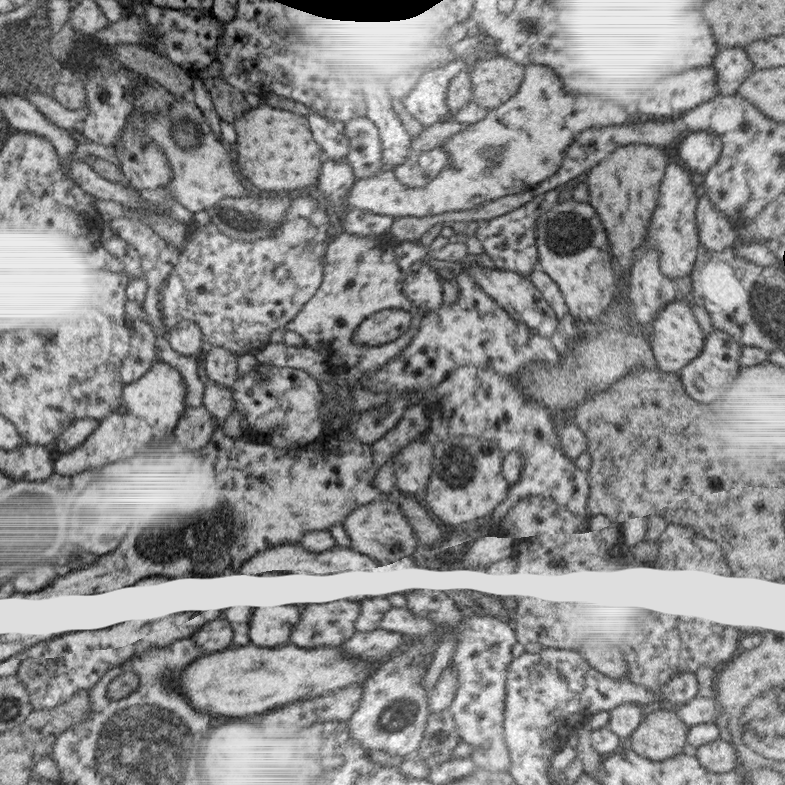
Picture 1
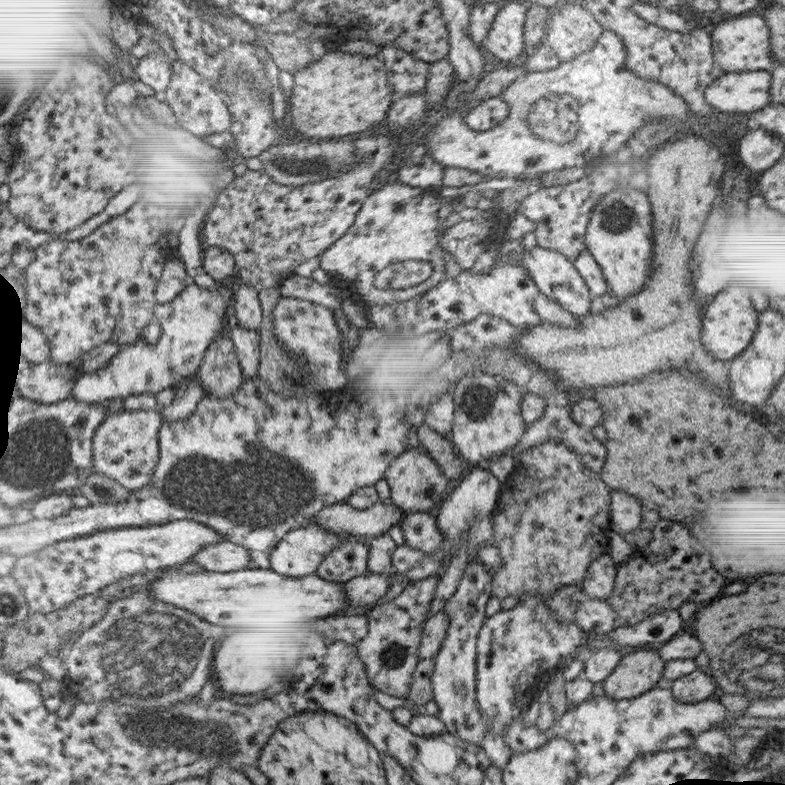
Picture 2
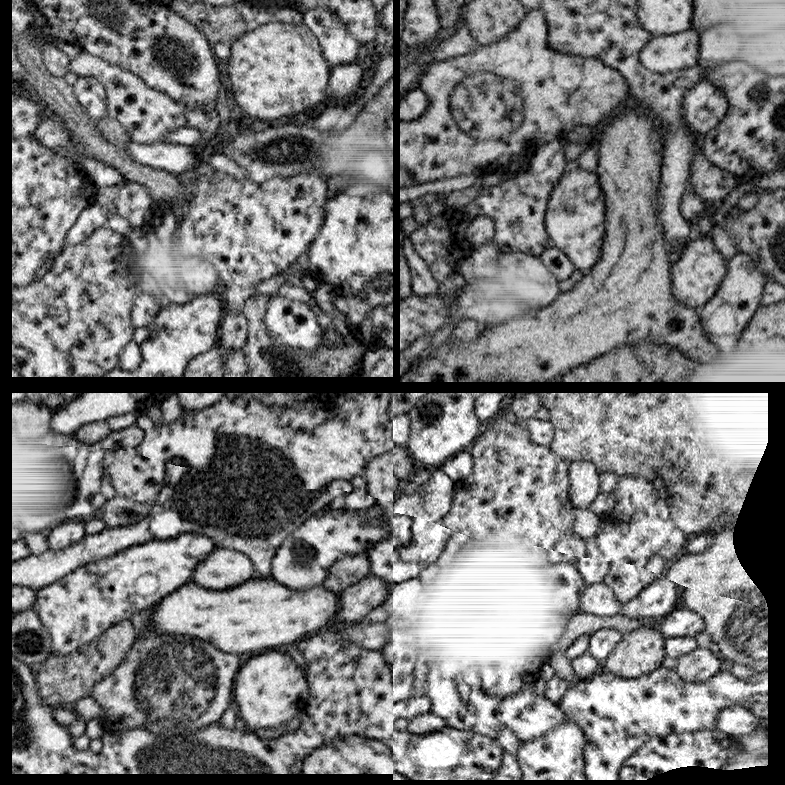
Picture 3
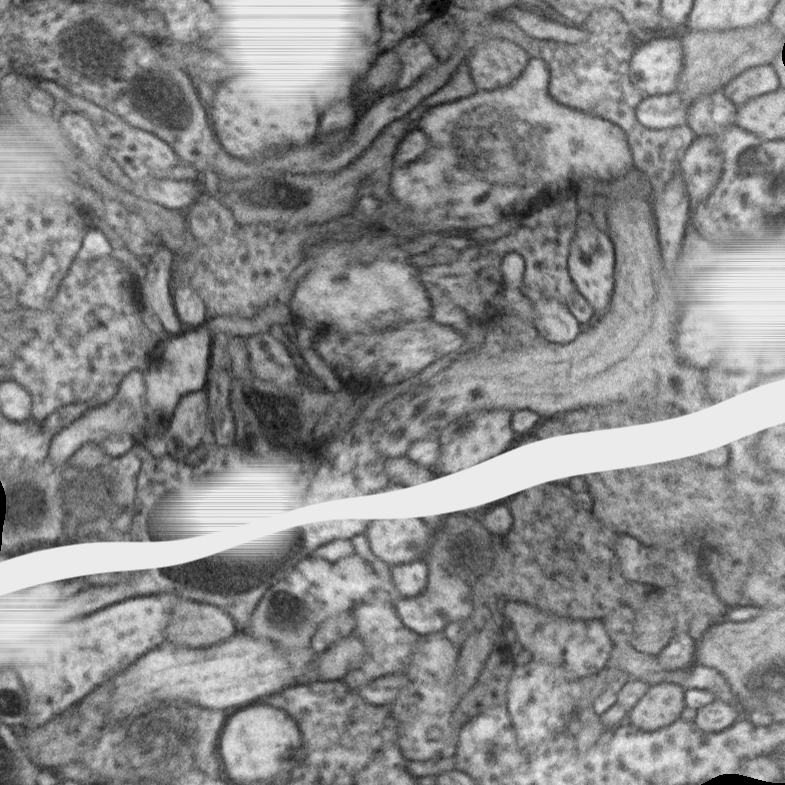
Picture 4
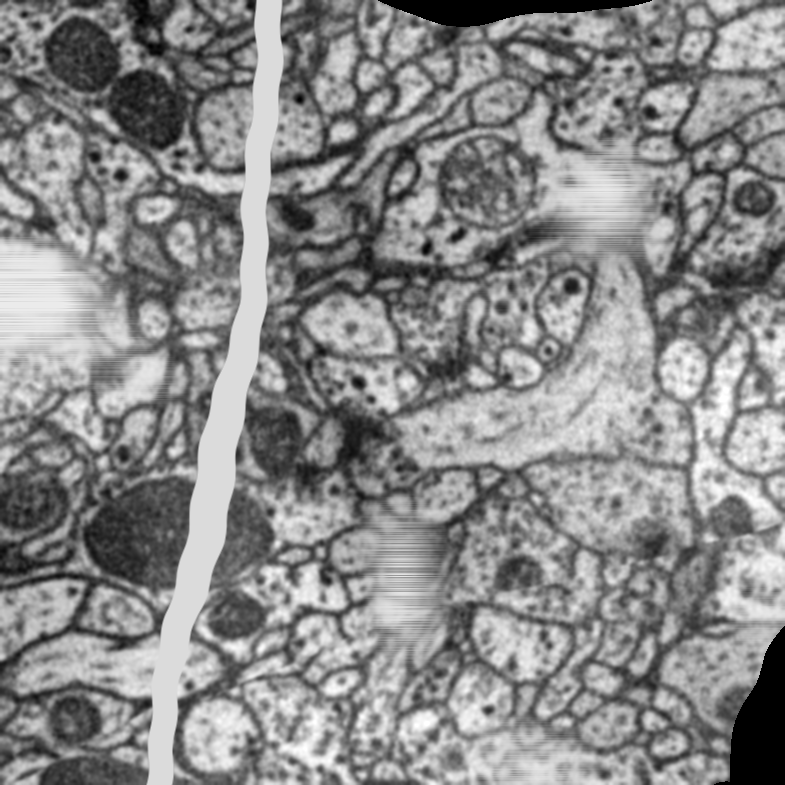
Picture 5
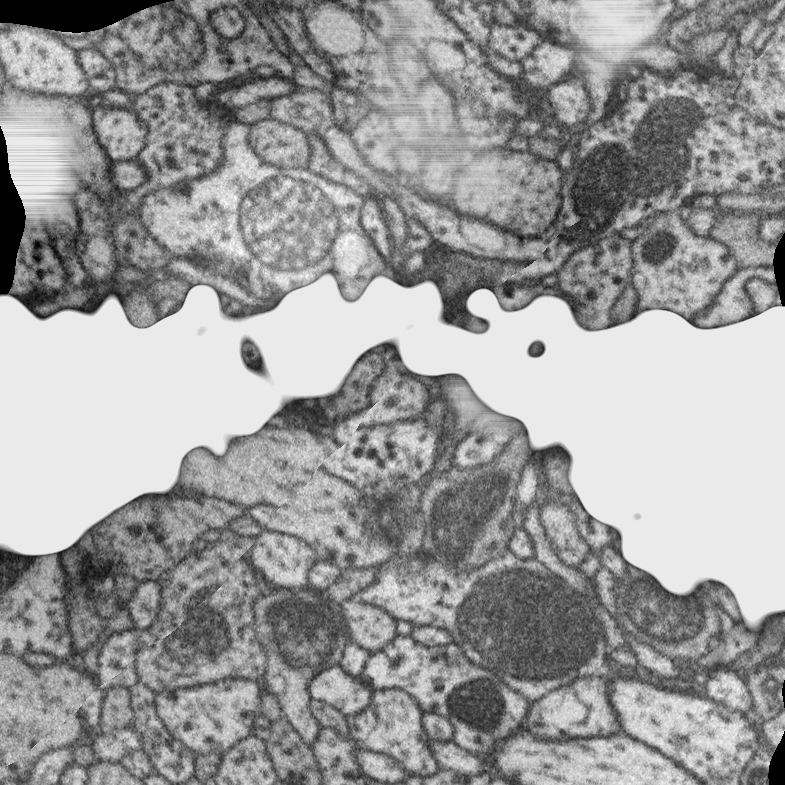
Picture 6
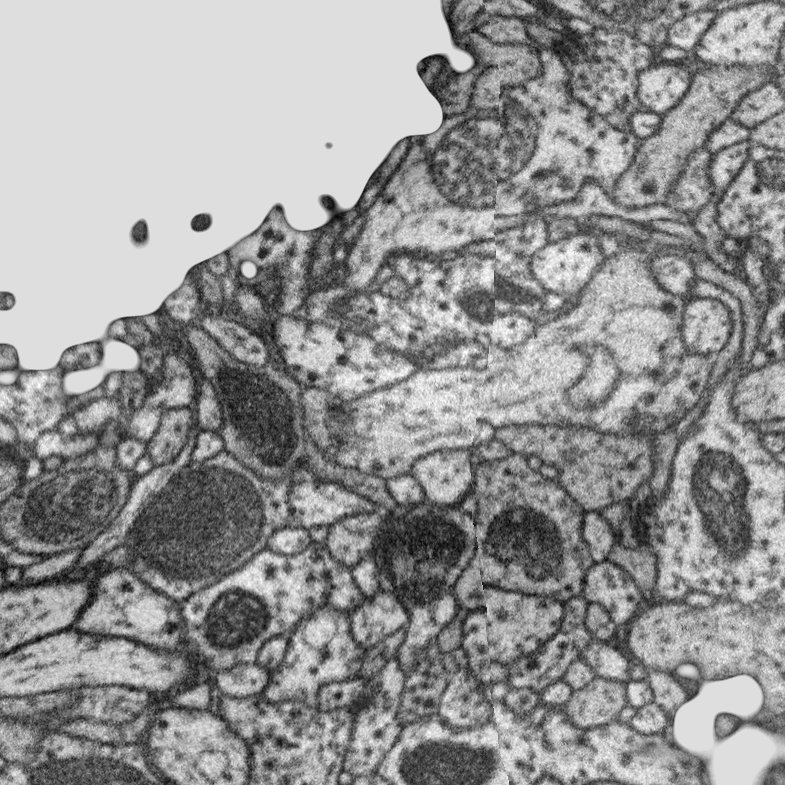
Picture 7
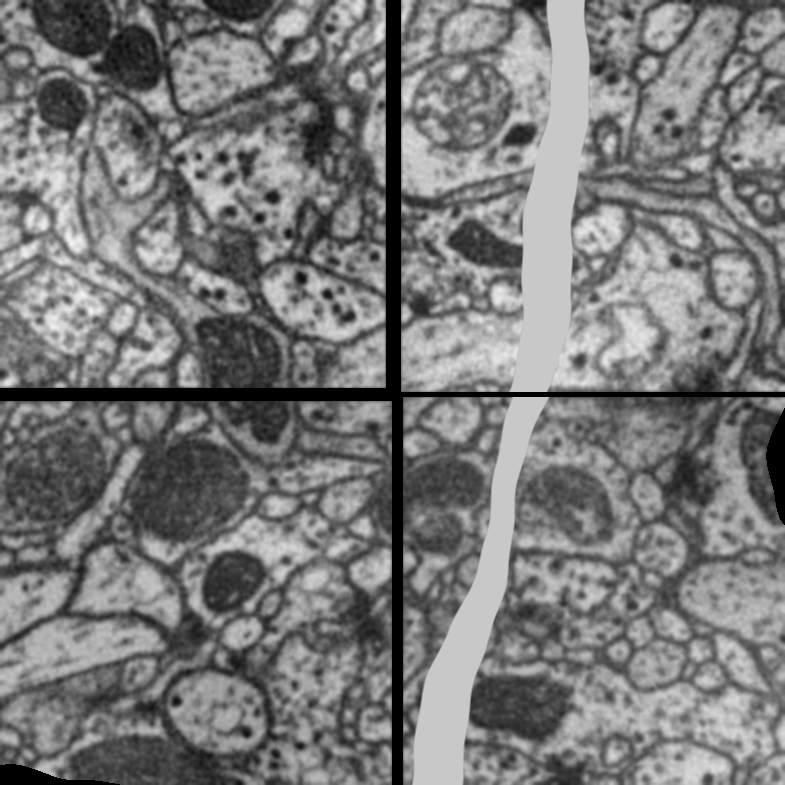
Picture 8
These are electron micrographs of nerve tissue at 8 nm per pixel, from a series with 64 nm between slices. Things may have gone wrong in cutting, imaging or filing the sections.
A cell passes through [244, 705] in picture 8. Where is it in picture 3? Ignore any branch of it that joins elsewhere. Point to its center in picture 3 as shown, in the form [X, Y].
[270, 689]

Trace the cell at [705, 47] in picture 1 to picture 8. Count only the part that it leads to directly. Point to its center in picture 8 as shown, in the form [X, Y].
[662, 27]

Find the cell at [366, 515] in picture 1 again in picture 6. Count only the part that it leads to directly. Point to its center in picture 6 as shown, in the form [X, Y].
[370, 627]

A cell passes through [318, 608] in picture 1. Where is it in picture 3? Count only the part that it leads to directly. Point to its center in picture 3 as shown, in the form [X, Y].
[349, 569]

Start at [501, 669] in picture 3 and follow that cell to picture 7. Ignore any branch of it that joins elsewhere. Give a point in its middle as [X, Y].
[462, 705]

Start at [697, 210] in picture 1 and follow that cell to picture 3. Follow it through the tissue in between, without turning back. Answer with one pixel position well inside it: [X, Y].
[710, 184]

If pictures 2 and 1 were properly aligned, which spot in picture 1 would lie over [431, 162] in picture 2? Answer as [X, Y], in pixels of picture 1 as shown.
[375, 215]

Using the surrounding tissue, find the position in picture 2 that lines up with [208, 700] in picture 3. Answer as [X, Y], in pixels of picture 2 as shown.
[186, 669]

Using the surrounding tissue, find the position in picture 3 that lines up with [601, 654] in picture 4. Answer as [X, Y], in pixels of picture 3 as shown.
[576, 597]

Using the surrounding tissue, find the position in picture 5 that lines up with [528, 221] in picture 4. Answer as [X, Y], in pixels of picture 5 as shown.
[499, 260]

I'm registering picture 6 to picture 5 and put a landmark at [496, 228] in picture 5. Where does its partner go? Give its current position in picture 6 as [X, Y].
[276, 268]

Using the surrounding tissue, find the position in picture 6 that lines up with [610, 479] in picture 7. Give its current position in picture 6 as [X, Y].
[128, 548]

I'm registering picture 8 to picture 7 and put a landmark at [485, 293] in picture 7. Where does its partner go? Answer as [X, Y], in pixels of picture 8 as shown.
[480, 233]

